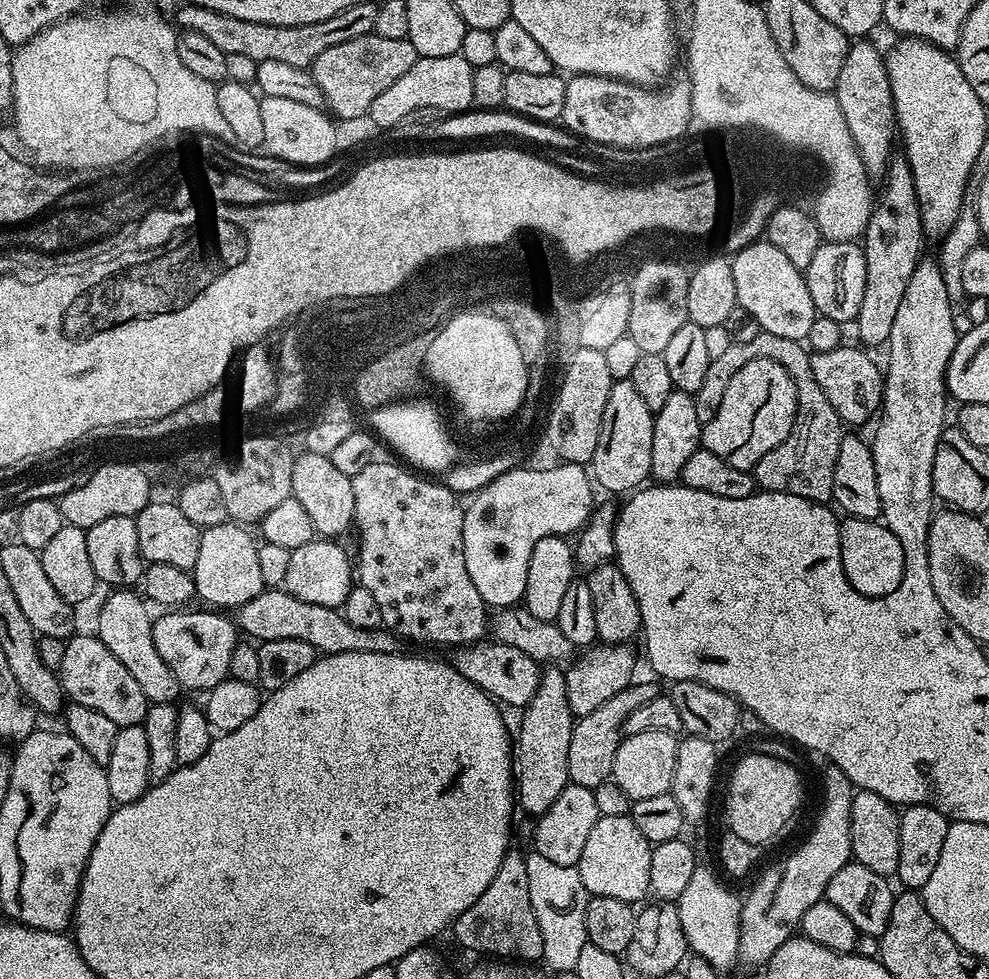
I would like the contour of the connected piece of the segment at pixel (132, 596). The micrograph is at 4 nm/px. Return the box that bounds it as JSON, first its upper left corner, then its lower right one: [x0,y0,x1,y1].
[95,590,182,704]

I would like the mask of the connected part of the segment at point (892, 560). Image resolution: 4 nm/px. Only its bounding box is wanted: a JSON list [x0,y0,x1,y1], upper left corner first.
[840,519,904,596]

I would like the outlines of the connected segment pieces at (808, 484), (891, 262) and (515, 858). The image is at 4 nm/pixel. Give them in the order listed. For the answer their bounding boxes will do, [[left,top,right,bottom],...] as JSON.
[[712,330,846,503],[854,155,926,350],[454,850,543,962]]

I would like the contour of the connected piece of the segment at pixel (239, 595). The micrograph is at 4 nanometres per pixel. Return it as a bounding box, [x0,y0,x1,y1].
[190,522,264,610]

